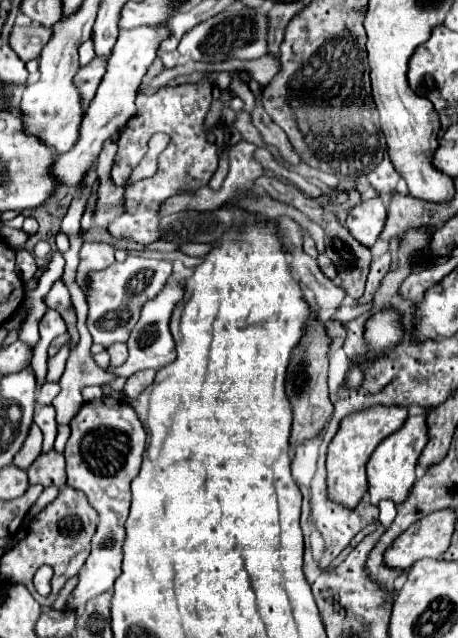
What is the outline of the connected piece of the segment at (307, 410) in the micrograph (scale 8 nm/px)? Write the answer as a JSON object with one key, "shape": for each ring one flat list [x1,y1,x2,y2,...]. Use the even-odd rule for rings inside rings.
{"shape":[[311,320,311,326,307,326,307,334,303,342,293,350,289,368,287,368,287,396,293,406,293,430,291,430,291,448,295,448,301,440,311,438,319,434,327,422,327,418,333,414,333,404,329,400,327,392,327,348,329,338,323,330,321,320]]}

